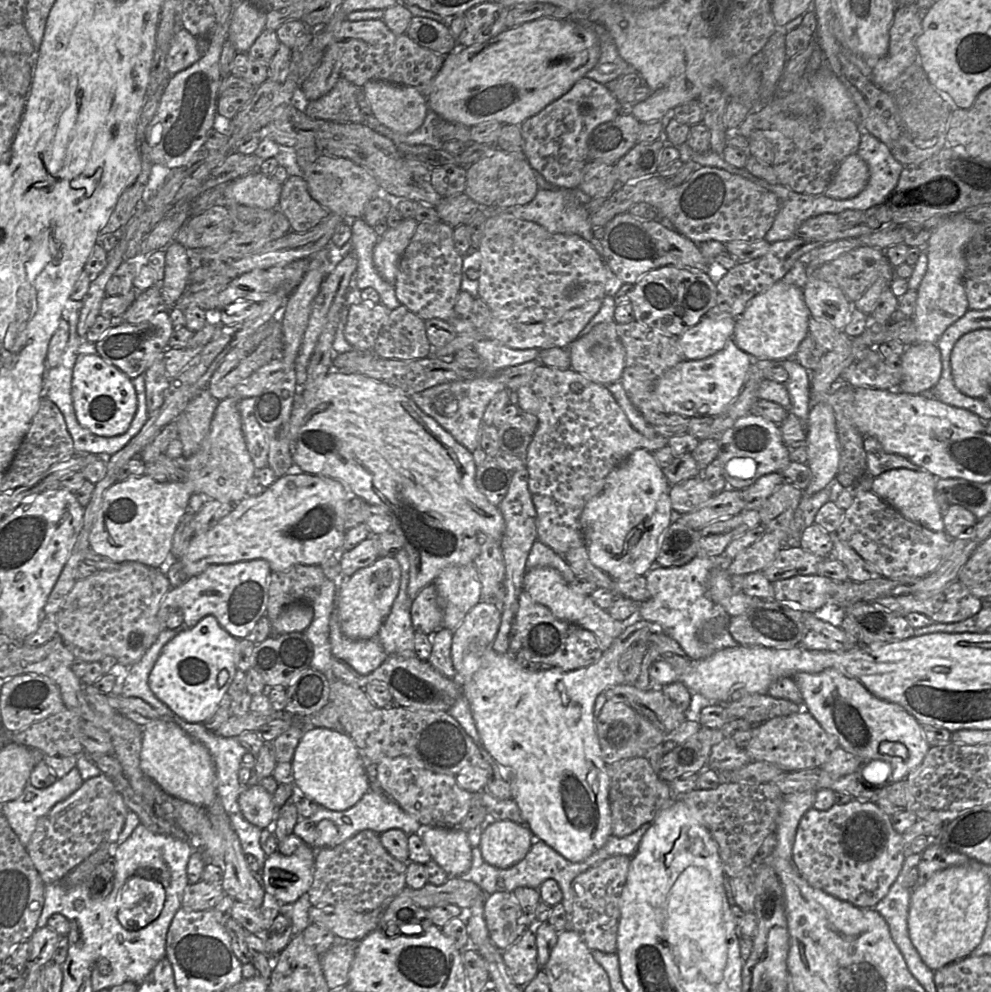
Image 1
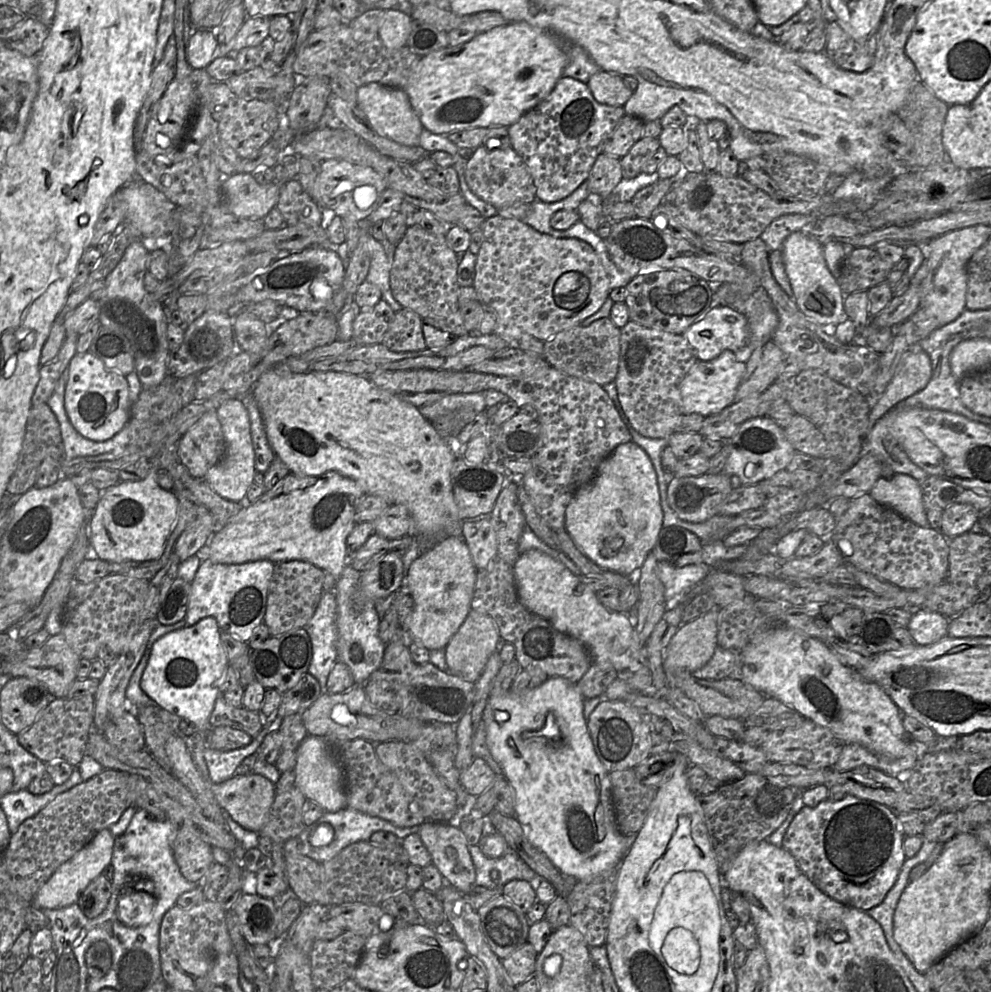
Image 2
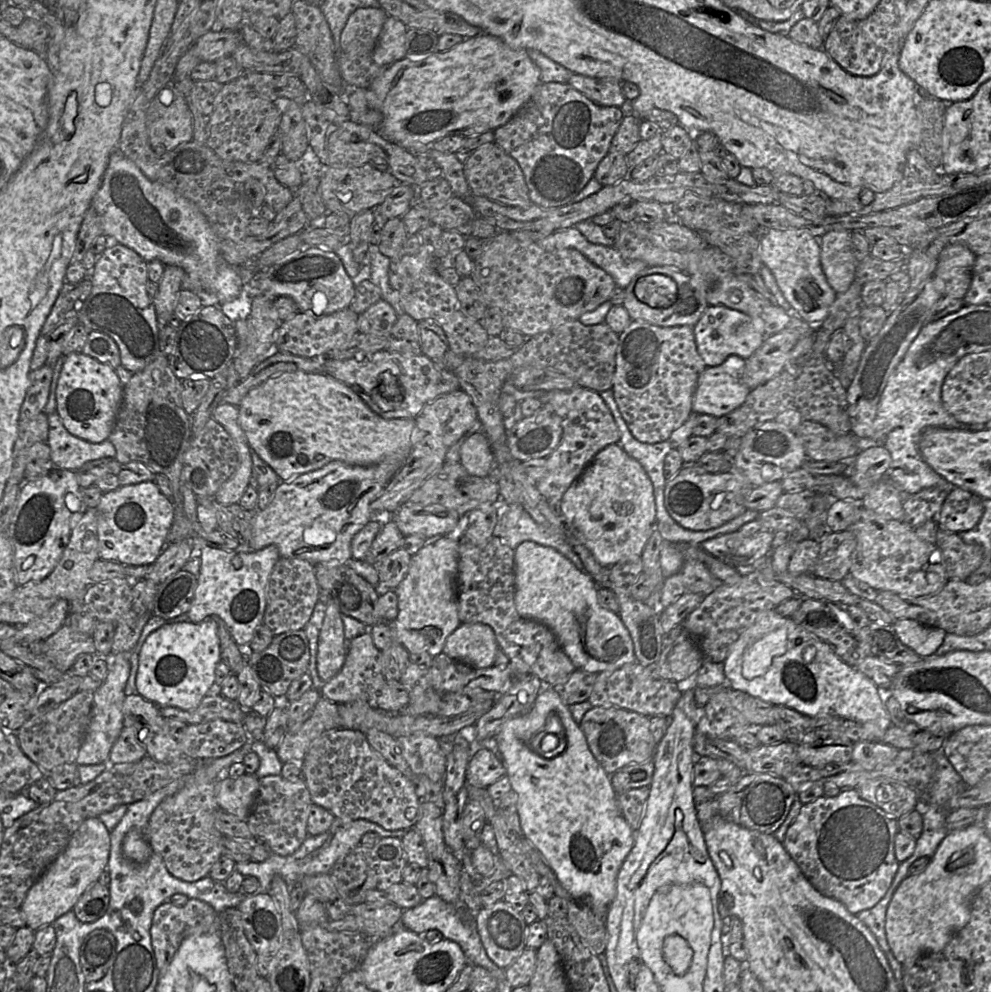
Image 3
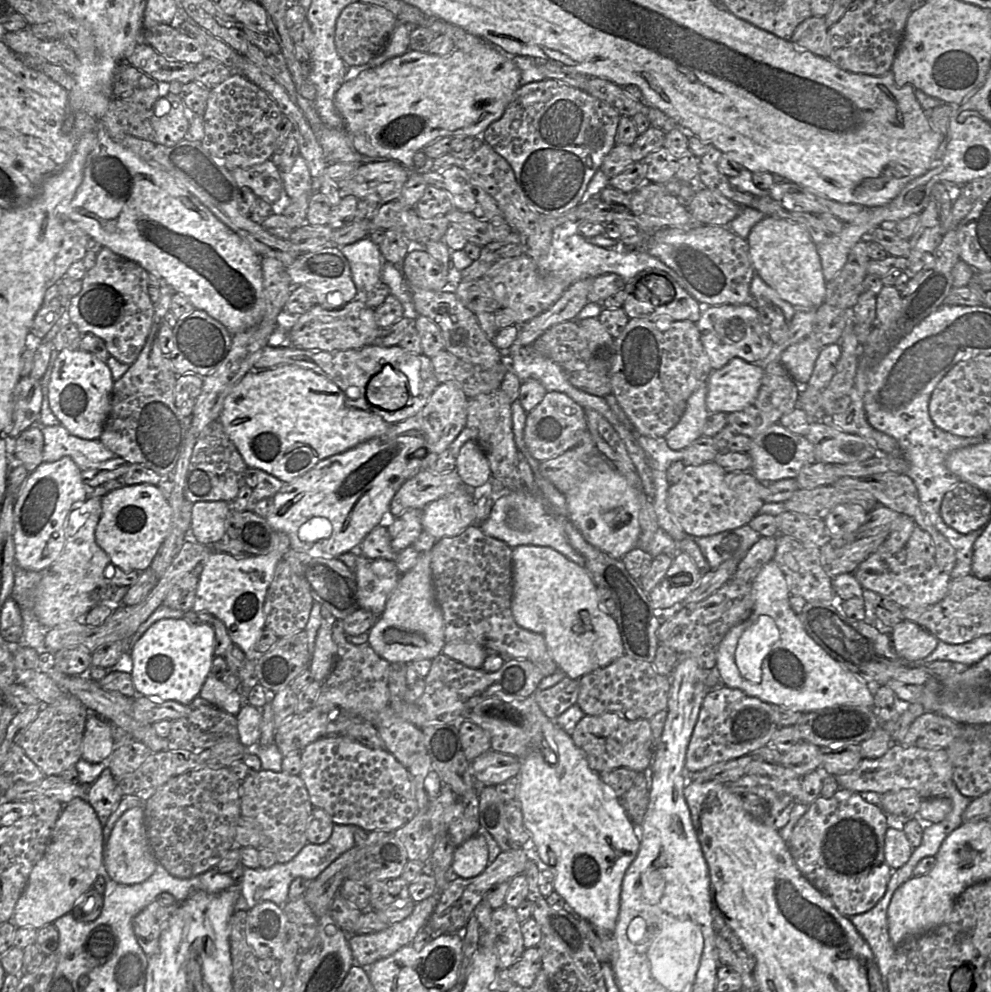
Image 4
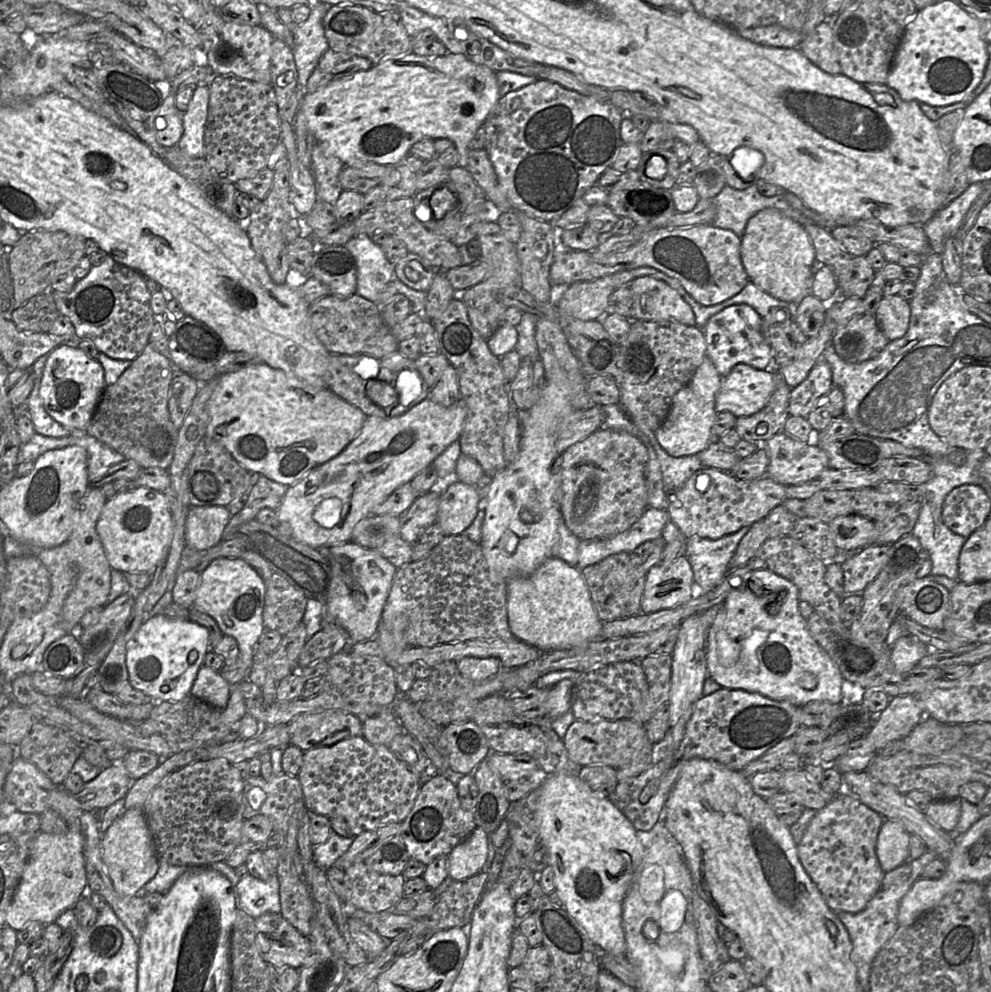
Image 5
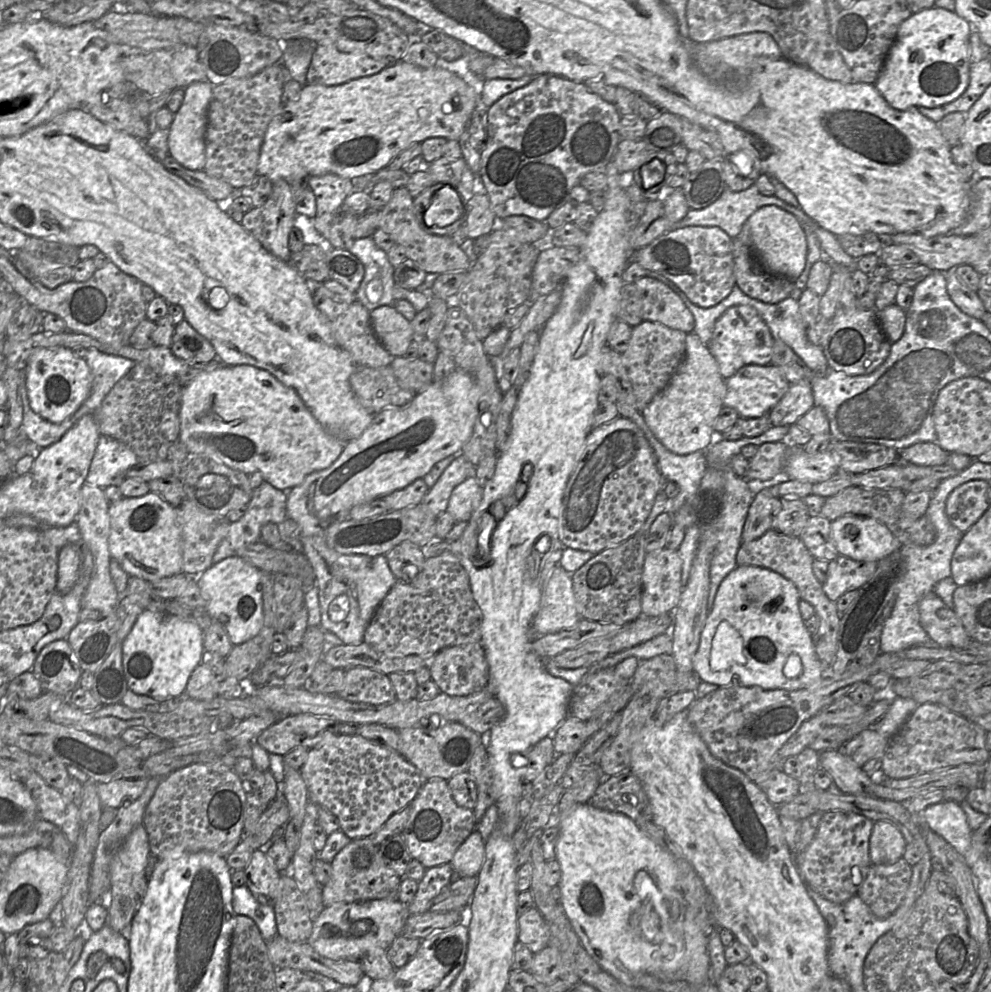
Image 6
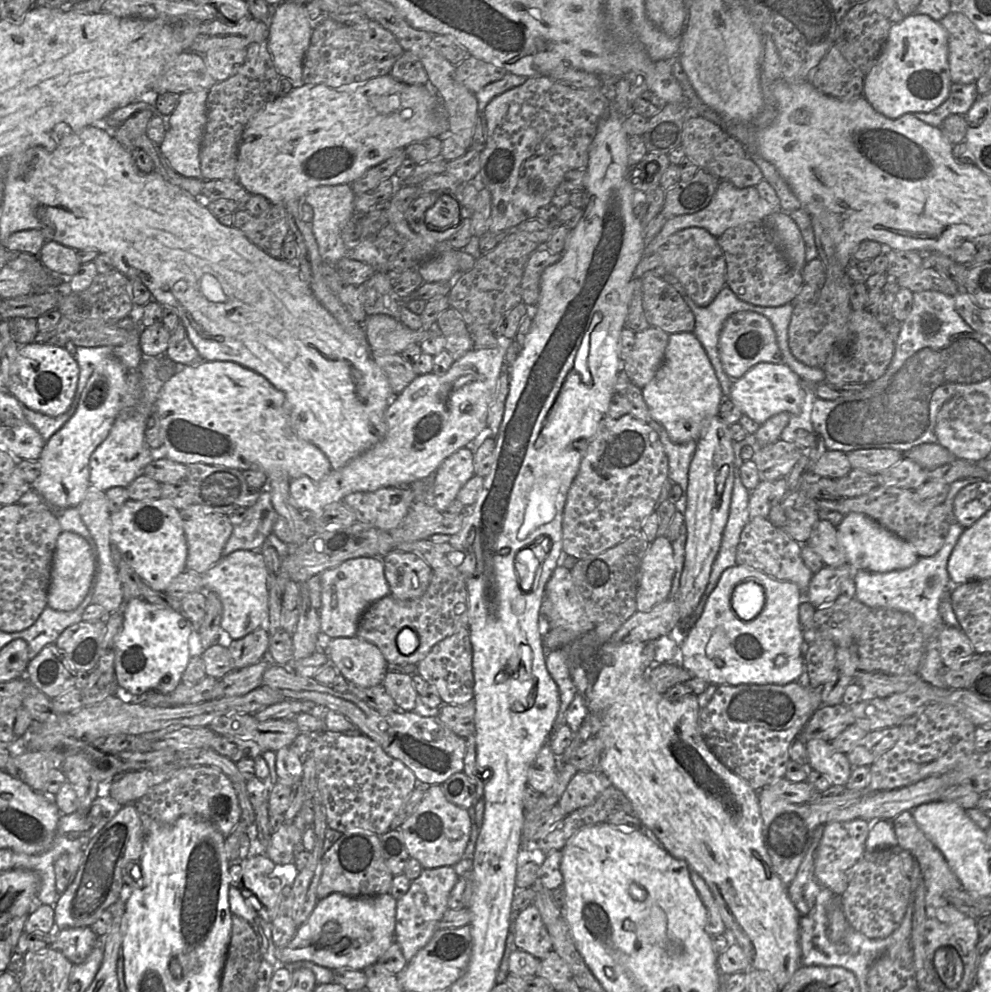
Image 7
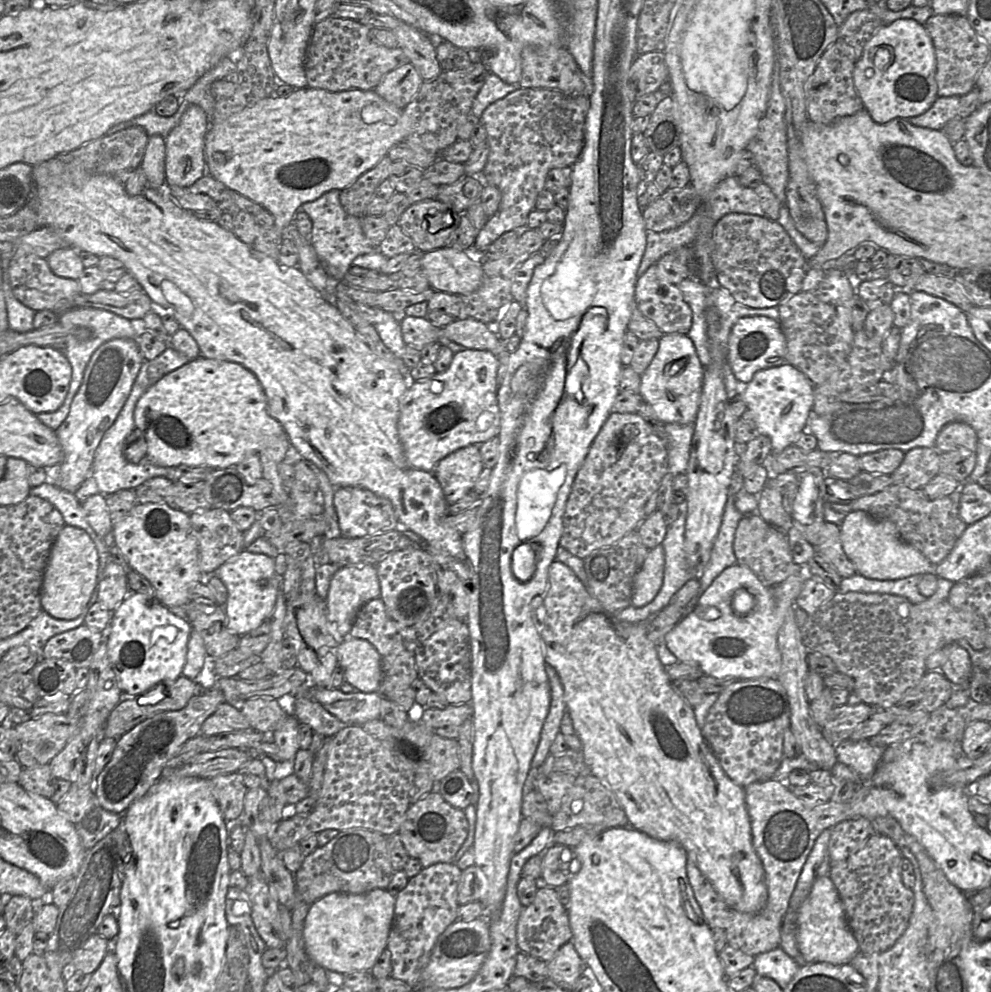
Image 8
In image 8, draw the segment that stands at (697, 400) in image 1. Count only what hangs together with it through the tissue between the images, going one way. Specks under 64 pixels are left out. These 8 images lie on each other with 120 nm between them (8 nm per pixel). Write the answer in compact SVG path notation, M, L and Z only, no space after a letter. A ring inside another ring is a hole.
M785 364L757 371L752 380L742 384L741 395L747 409L751 410L757 424L757 434L770 438L772 452L779 454L794 445L799 434L807 428L814 405L815 386L796 367Z

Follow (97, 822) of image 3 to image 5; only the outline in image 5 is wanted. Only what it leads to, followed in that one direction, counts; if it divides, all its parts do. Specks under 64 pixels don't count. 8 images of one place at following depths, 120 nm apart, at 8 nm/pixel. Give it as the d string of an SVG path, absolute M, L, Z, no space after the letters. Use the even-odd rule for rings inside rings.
M78 824L70 825L64 834L38 833L7 911L6 926L19 931L29 923L48 925L85 896L88 885L83 846Z

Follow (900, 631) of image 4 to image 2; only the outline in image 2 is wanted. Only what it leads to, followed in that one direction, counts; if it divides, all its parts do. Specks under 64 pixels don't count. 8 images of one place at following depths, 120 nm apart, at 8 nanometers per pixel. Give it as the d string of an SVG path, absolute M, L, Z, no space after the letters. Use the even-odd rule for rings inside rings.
M914 610L907 626L914 643L921 646L931 645L948 635L949 619L941 614Z

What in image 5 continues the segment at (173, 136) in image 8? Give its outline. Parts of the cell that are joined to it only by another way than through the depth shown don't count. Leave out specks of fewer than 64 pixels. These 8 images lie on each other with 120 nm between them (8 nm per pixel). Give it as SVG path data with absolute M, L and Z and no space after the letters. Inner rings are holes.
M197 85L183 115L183 134L177 145L191 157L205 157L204 134L209 95L208 86Z

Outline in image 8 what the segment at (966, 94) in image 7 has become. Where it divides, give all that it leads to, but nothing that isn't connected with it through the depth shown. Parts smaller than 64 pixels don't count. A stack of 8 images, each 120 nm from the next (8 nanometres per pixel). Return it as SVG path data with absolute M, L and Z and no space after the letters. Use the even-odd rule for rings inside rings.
M959 96L938 97L928 111L908 121L917 127L940 131L950 120L958 117L959 106Z

